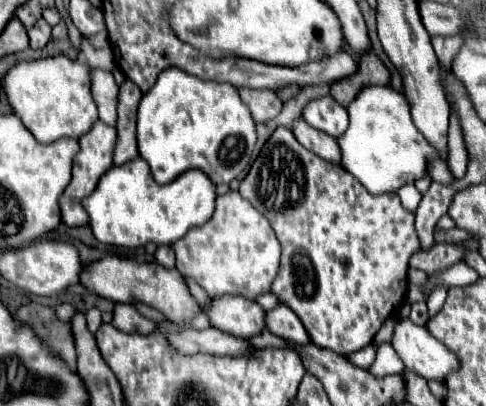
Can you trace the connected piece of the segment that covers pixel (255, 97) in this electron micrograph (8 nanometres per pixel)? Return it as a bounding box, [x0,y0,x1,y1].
[237,88,283,122]

